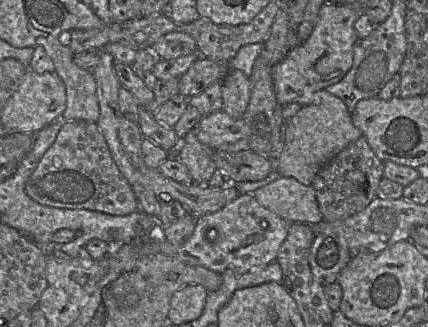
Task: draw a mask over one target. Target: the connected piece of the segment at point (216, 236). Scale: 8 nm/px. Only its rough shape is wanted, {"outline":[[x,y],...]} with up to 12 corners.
{"outline":[[244,193],[162,253],[218,274],[276,260],[290,223]]}

